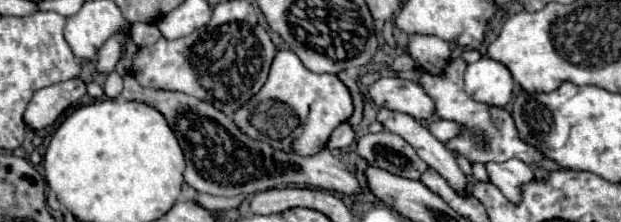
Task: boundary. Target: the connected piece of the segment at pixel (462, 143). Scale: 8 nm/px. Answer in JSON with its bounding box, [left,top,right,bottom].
[417,57,545,167]

